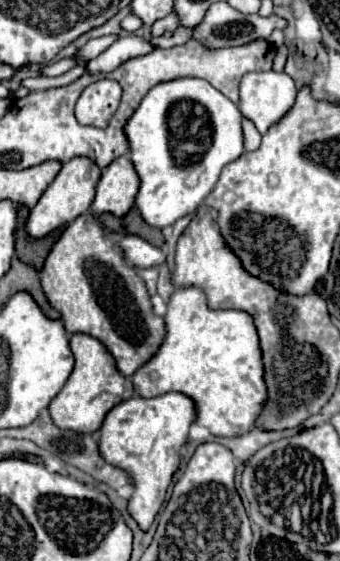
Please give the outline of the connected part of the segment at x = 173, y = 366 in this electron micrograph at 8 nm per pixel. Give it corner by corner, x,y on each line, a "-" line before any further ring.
189,286
173,292
165,324
167,336
159,352
131,376
135,394
153,398
167,392
183,392
191,396
197,406
197,424
209,428
213,436
243,436
255,428
255,418
259,418
259,410
267,400
267,384
263,382
263,354
251,314
243,310
211,310
203,290

